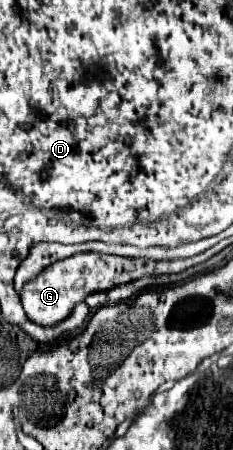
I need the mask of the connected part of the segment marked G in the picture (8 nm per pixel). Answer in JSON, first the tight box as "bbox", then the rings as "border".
{"bbox":[20,253,170,327],"border":[[[80,253],[46,267],[46,271],[42,271],[38,277],[34,277],[24,285],[20,299],[26,315],[34,319],[36,325],[54,327],[64,319],[68,319],[74,305],[84,301],[94,291],[108,291],[110,287],[120,287],[122,283],[130,283],[134,279],[140,279],[142,275],[164,275],[164,273],[170,273],[166,261],[150,261],[150,265],[146,267],[134,267],[134,259],[98,255],[98,253]]]}

